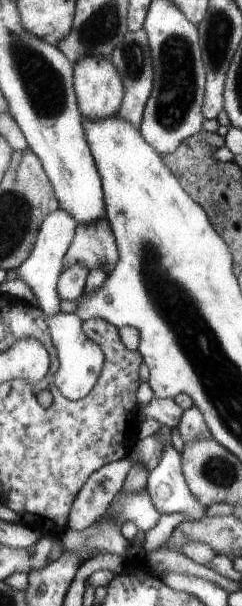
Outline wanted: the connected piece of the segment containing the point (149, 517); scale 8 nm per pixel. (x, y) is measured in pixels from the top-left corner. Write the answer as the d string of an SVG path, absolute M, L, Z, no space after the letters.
M149 487L135 491L119 489L107 503L105 511L91 523L91 527L97 527L97 523L107 521L115 525L125 525L133 523L133 527L139 531L139 535L145 535L159 523L161 515L155 511L151 497L149 497Z

